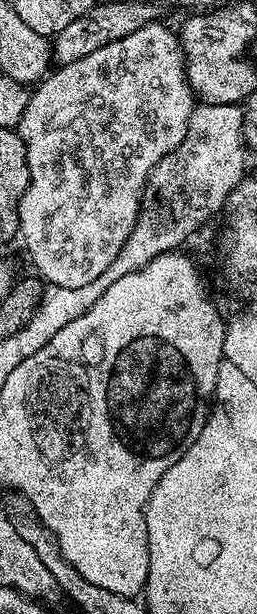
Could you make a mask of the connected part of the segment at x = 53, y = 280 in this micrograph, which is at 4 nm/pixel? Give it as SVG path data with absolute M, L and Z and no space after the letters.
M164 22L145 24L134 34L127 34L116 42L95 50L86 58L69 65L61 64L55 70L49 71L43 80L39 81L31 89L26 106L26 114L22 114L18 131L26 146L26 158L28 159L28 185L22 194L20 203L20 230L19 235L24 236L24 244L28 247L28 256L37 273L49 285L58 287L87 286L105 273L106 268L118 257L118 252L130 238L134 230L136 219L142 207L144 199L144 187L148 184L148 176L162 158L169 156L183 141L188 133L188 123L194 107L194 93L188 84L188 76L184 72L184 51L180 49L180 42L175 31L172 32L164 25Z

